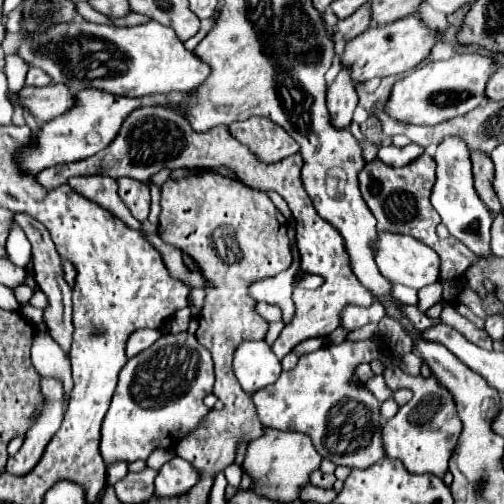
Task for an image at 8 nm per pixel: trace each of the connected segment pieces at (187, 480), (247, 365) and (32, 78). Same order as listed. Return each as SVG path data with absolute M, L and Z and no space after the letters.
M170 458L156 476L156 496L178 496L190 490L198 482L198 476L190 462L184 458Z
M242 342L234 352L234 374L246 392L256 392L274 384L282 372L280 360L266 342Z
M32 66L30 70L28 70L28 76L26 76L26 84L28 86L46 86L46 84L50 84L52 82L52 78L44 72L44 70L40 70L40 68L36 68L36 66Z

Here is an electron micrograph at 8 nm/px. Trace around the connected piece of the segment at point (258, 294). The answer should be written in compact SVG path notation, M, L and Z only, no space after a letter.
M296 230L290 239L293 261L292 266L286 272L280 272L278 276L266 278L266 280L258 280L250 286L250 294L252 298L262 298L262 300L274 300L274 304L280 304L282 308L282 316L284 316L284 324L290 324L294 318L294 302L292 302L292 278L296 268L300 266L299 252L296 248Z

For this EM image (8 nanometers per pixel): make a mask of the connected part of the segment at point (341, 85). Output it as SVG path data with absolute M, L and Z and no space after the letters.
M342 66L342 70L334 78L334 82L330 84L326 100L328 100L332 124L338 128L346 128L352 122L352 112L358 104L356 84L354 84L350 70L346 66Z

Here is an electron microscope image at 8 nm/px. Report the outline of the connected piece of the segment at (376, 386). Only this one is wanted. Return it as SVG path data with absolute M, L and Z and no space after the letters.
M382 376L370 378L370 380L366 382L366 388L368 388L380 402L384 402L384 400L388 400L388 398L392 396L392 390L386 386L386 382L384 382Z

